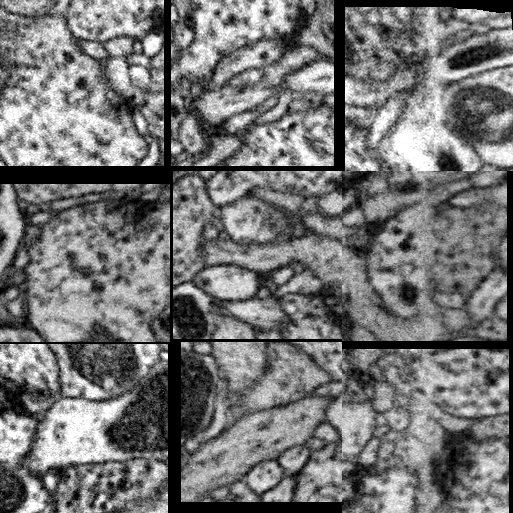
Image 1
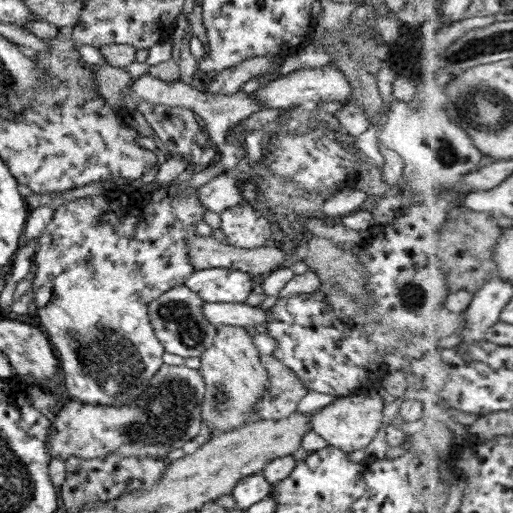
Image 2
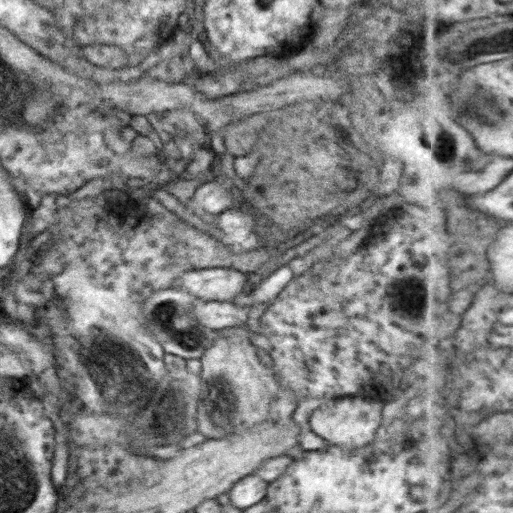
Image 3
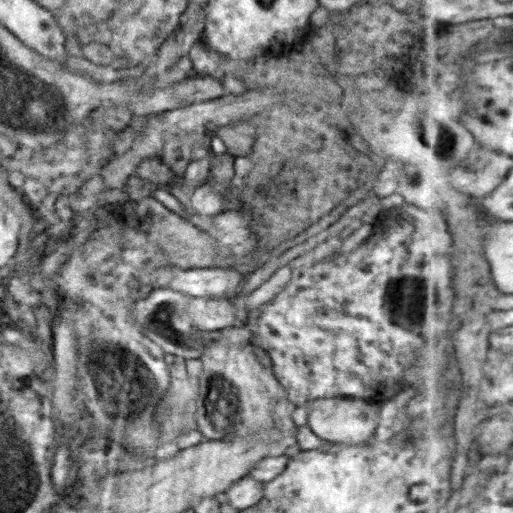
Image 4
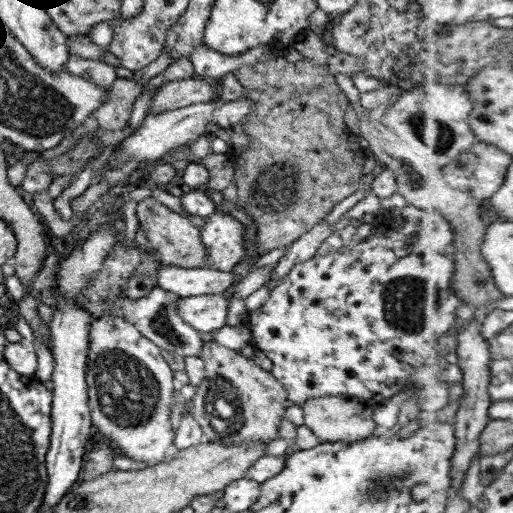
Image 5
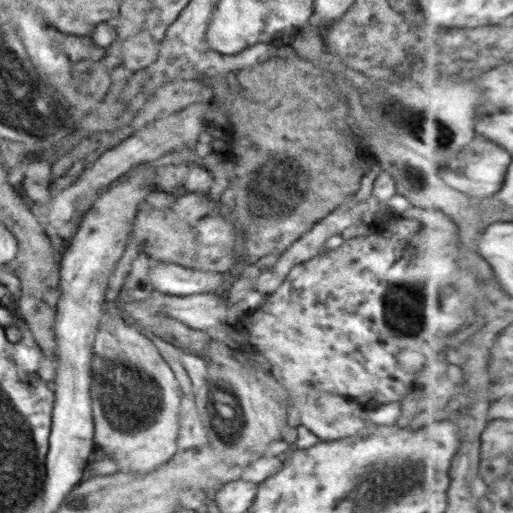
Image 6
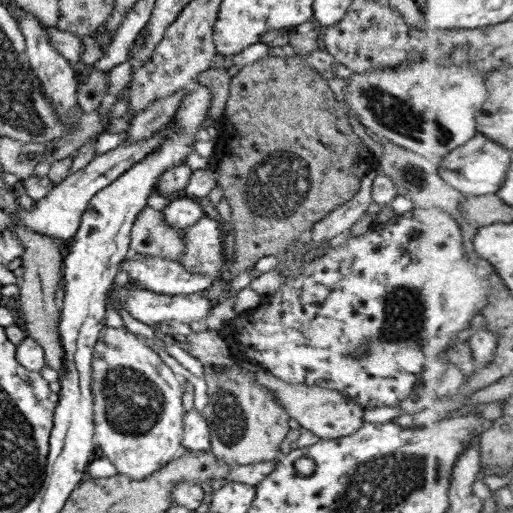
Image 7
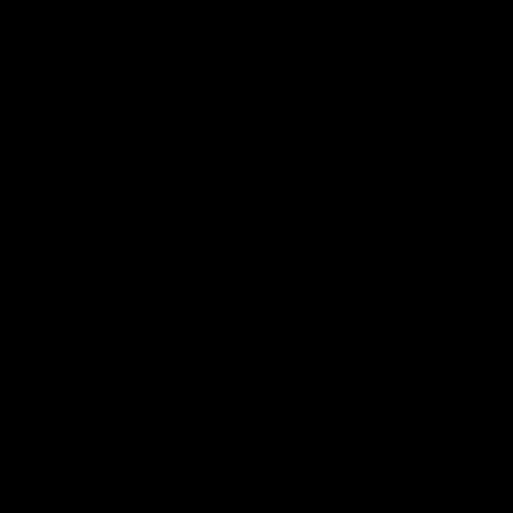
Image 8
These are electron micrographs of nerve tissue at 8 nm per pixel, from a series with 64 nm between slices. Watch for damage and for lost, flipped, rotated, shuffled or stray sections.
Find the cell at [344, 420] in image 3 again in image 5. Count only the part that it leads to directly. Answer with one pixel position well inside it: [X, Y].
[330, 419]

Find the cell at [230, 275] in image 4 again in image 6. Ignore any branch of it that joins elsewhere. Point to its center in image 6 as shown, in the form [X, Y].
[167, 279]

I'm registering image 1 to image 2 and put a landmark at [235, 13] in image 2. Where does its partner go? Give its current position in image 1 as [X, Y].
[227, 7]

